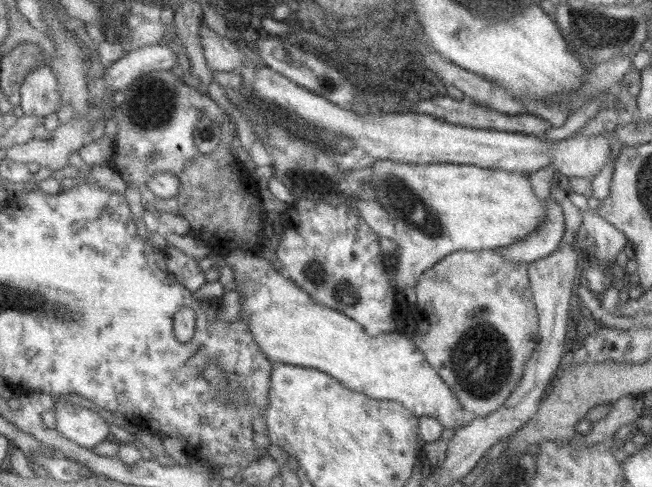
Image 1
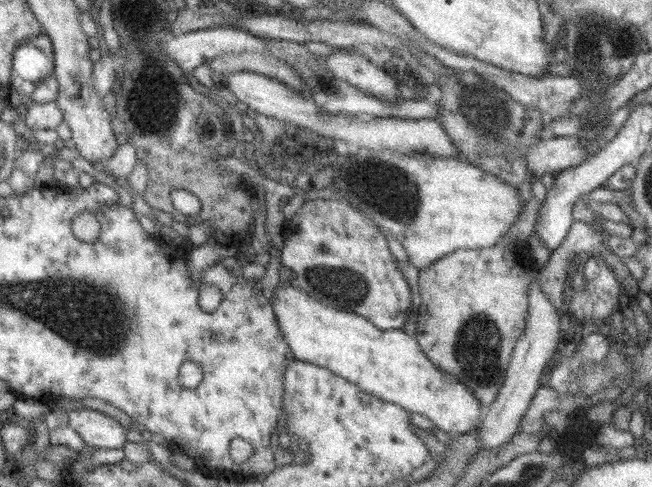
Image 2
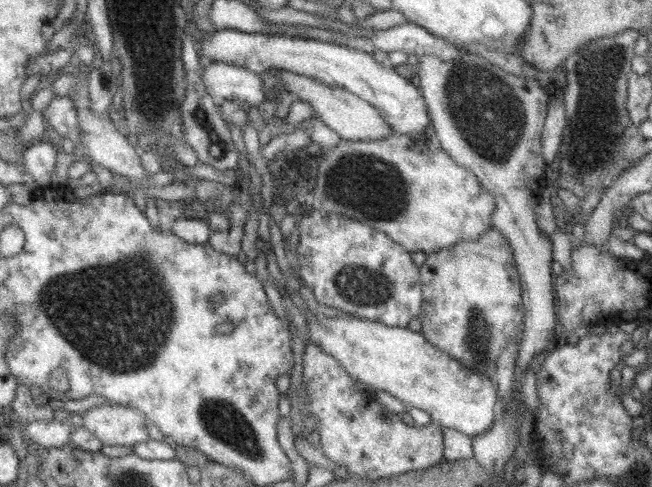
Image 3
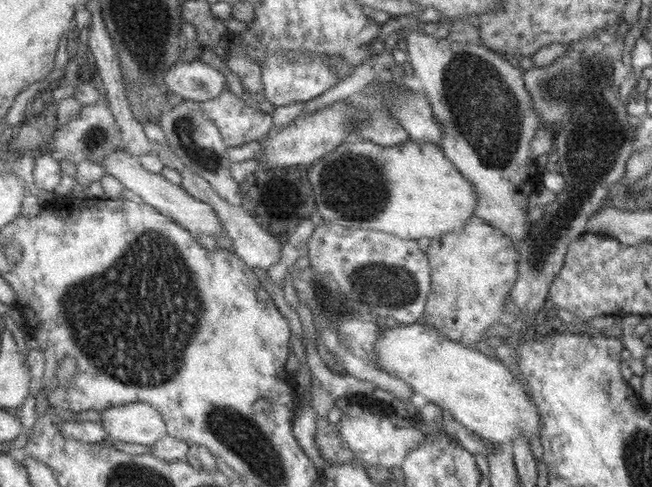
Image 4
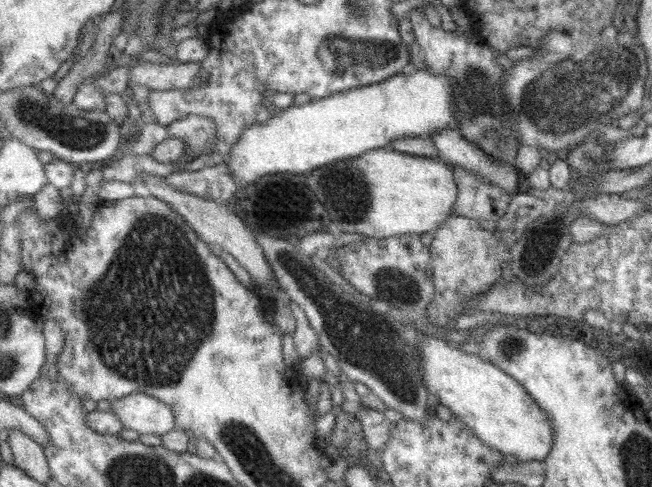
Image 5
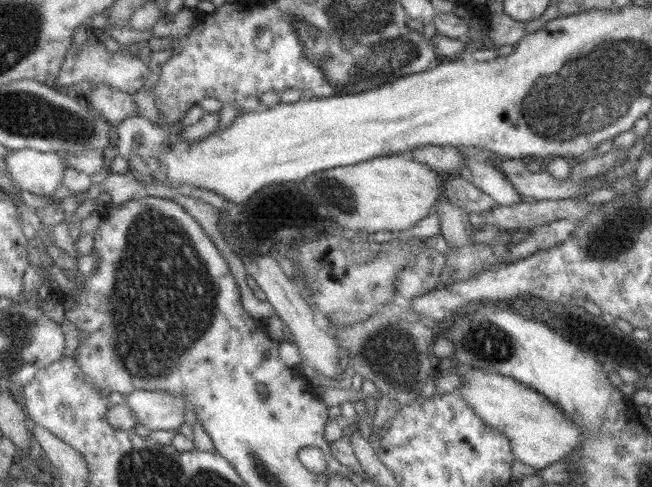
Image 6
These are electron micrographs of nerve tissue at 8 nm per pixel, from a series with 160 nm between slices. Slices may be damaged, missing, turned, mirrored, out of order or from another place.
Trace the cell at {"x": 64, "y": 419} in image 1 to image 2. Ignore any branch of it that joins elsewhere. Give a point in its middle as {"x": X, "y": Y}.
{"x": 98, "y": 430}

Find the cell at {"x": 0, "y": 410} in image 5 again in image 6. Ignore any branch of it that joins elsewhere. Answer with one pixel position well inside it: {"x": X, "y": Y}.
{"x": 66, "y": 460}

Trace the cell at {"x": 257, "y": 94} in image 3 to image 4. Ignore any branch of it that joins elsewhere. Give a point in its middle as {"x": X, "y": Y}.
{"x": 197, "y": 80}

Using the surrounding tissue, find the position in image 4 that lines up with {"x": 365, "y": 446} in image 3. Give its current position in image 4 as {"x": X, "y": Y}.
{"x": 370, "y": 445}

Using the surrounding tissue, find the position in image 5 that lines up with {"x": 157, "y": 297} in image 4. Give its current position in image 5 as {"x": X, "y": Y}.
{"x": 156, "y": 293}

